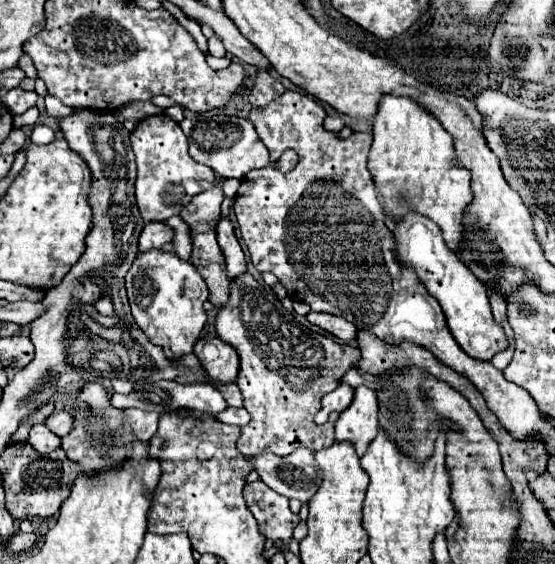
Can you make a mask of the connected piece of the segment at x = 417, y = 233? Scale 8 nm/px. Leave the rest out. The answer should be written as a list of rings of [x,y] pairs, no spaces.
[[[407,213],[407,217],[399,225],[393,225],[393,235],[397,239],[397,253],[401,263],[413,269],[427,291],[439,301],[447,317],[449,331],[459,341],[461,349],[469,357],[481,361],[491,361],[495,353],[505,351],[509,347],[509,341],[501,325],[491,315],[485,285],[477,281],[477,277],[473,277],[473,273],[459,261],[453,251],[447,249],[441,237],[441,229],[431,219],[425,219],[417,213]]]

